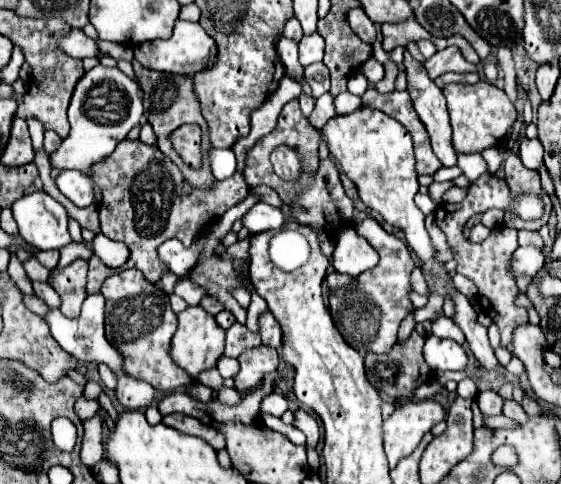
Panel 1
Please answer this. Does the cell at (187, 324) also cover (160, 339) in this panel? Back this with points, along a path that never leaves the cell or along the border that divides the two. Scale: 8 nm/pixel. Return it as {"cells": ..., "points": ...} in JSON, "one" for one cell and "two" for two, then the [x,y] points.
{"cells":"two","points":[[177,315],[178,327],[172,338],[169,353],[172,360],[182,370],[185,370],[185,373],[188,373],[188,376],[193,378],[194,382]]}

